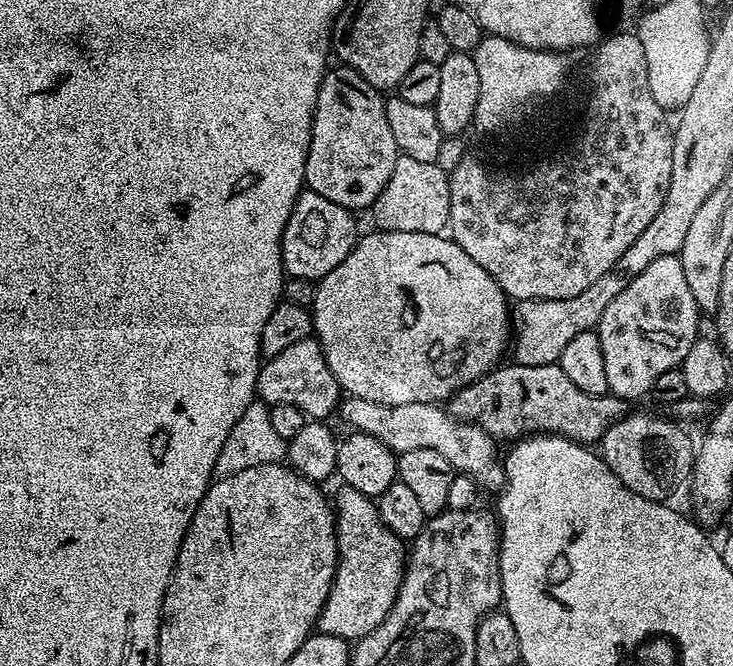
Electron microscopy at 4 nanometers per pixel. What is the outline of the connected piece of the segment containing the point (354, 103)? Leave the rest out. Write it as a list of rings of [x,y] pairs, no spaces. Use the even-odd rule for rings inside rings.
[[[332,66],[325,71],[304,171],[307,191],[322,194],[322,198],[330,198],[330,202],[349,210],[371,209],[386,182],[390,182],[398,155],[390,121],[386,119],[385,99],[381,89],[370,86],[362,74],[350,67]]]

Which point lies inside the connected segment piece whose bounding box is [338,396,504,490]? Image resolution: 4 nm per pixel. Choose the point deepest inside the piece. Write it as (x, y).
(471, 451)

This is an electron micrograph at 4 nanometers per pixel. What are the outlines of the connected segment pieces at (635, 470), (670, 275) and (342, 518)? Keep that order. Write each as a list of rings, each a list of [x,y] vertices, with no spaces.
[[[635,412],[609,426],[598,442],[599,455],[603,456],[606,466],[614,470],[618,482],[622,482],[626,490],[647,500],[667,501],[676,483],[691,477],[694,440],[680,429],[683,427],[675,419]]]
[[[679,255],[657,258],[650,262],[610,306],[606,306],[606,314],[602,314],[598,325],[602,342],[602,363],[606,366],[606,382],[609,393],[620,400],[635,402],[640,400],[668,371],[679,369],[686,358],[686,350],[698,339],[696,327],[700,324],[702,313],[696,307],[694,294],[690,294],[690,286],[682,271]]]
[[[341,483],[334,496],[336,513],[336,573],[326,606],[318,621],[319,631],[349,642],[361,640],[382,626],[398,598],[406,563],[406,544],[382,522],[373,497]]]

